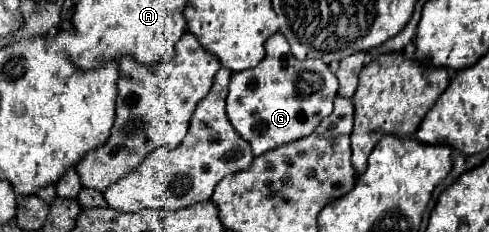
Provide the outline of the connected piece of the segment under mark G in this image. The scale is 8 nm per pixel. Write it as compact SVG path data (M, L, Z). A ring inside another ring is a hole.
M282 33L266 41L266 57L246 73L234 73L226 99L226 113L238 135L250 143L258 157L280 145L308 137L324 117L332 113L338 79L324 61L296 61Z

